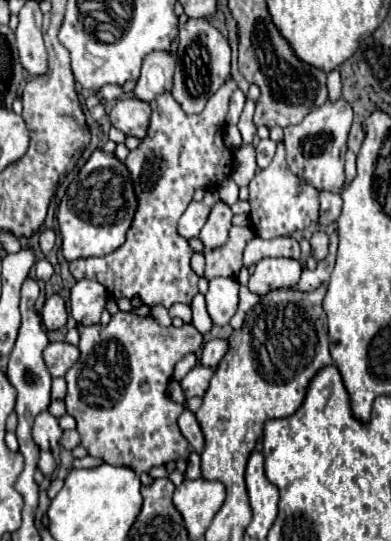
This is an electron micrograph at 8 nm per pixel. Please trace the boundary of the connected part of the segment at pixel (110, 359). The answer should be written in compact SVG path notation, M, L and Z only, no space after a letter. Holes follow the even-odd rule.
M116 313L108 325L92 325L80 329L80 359L64 375L68 383L66 393L66 413L72 415L78 423L78 433L88 455L102 459L110 465L130 465L138 473L148 473L156 465L166 465L168 461L188 459L190 445L188 439L180 433L176 419L184 411L184 405L172 403L166 395L166 387L172 379L174 365L188 353L196 353L202 345L202 335L194 325L184 323L182 327L162 327L152 317L138 317L134 313ZM148 385L148 391L142 387Z

